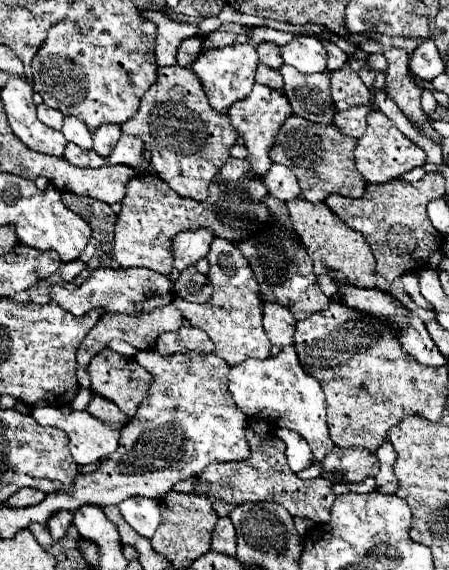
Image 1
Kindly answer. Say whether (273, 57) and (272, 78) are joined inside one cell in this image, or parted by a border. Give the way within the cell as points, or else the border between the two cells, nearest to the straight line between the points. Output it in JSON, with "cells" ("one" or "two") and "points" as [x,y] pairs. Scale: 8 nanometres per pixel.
{"cells":"two","points":[[259,63],[263,65],[268,65],[273,69],[280,69]]}

